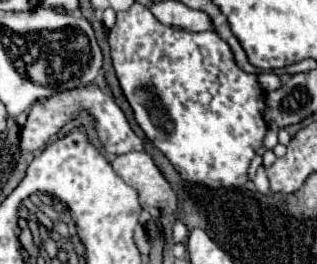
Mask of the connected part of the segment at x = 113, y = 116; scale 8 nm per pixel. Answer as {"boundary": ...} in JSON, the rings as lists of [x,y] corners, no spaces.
{"boundary":[[[87,84],[83,88],[73,88],[73,90],[63,90],[59,94],[53,94],[47,100],[37,102],[29,110],[27,122],[21,128],[21,144],[19,144],[19,148],[25,150],[25,152],[33,152],[33,150],[43,148],[49,142],[49,138],[55,136],[69,120],[75,120],[79,112],[89,112],[93,116],[95,130],[97,130],[97,136],[99,136],[105,152],[109,152],[109,154],[125,154],[125,152],[133,152],[133,150],[143,150],[143,142],[131,130],[125,114],[115,104],[113,96],[101,92],[95,84]]]}

